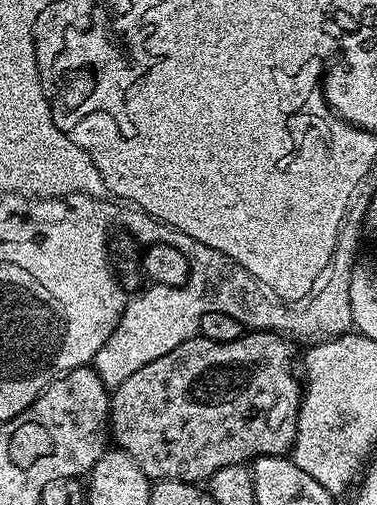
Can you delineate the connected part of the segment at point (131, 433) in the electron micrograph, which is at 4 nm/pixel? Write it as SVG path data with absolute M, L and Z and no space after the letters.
M254 330L232 342L212 342L196 334L191 340L180 342L180 346L176 346L176 350L168 350L168 354L164 354L164 358L156 358L152 362L140 366L140 370L136 370L136 374L132 374L132 378L124 378L124 382L120 382L120 386L113 389L110 397L110 432L113 443L123 452L127 452L136 462L136 466L140 466L140 470L144 470L144 474L152 482L164 479L206 482L209 481L212 474L216 474L216 470L220 470L224 466L253 462L258 456L286 456L294 447L298 429L298 407L302 405L304 391L299 377L297 375L294 377L289 372L294 348L286 339L285 335L269 330Z

